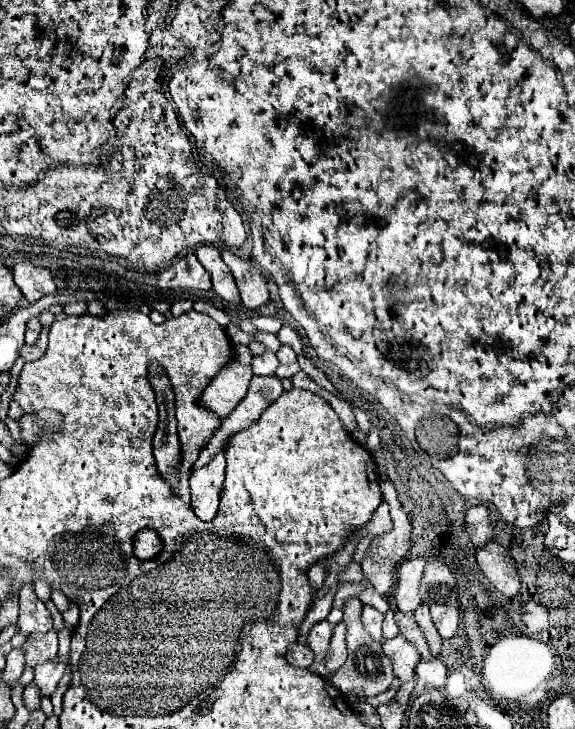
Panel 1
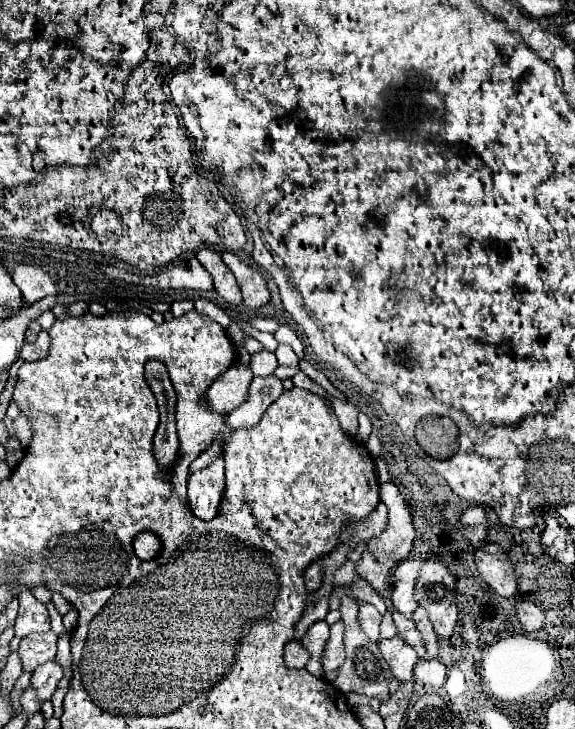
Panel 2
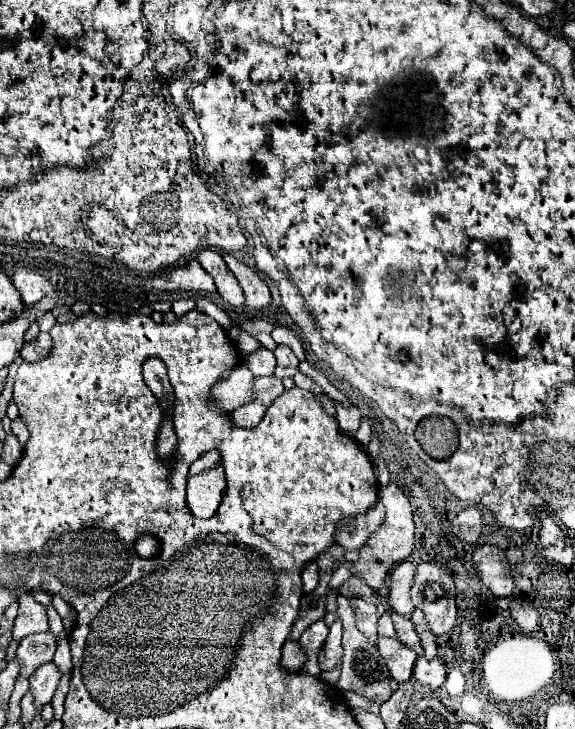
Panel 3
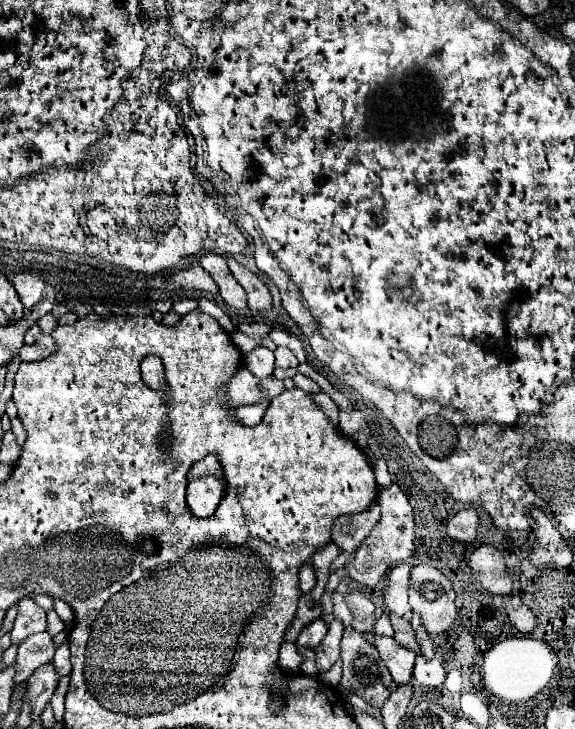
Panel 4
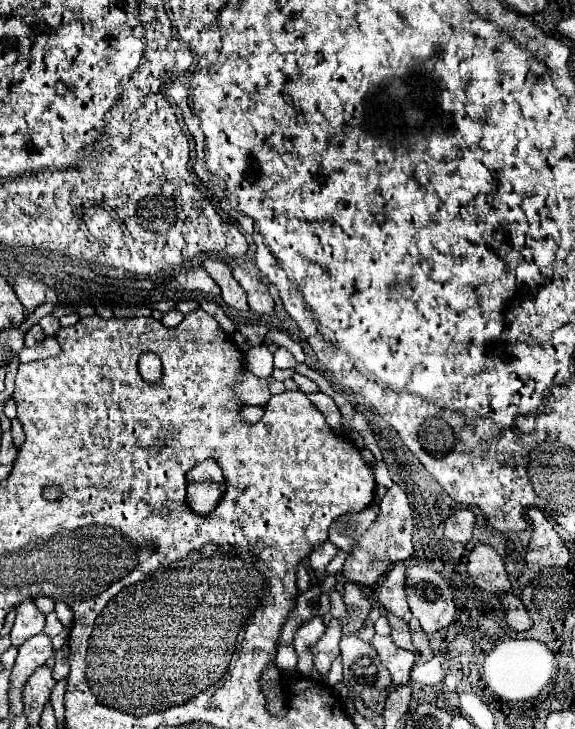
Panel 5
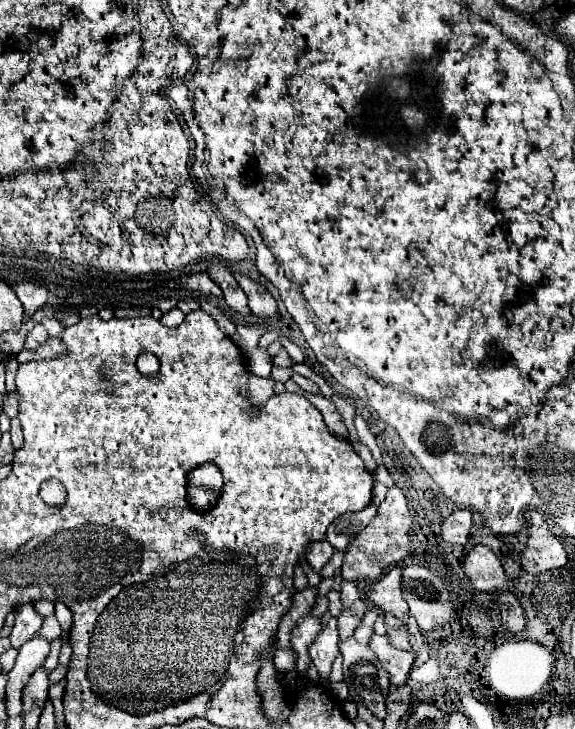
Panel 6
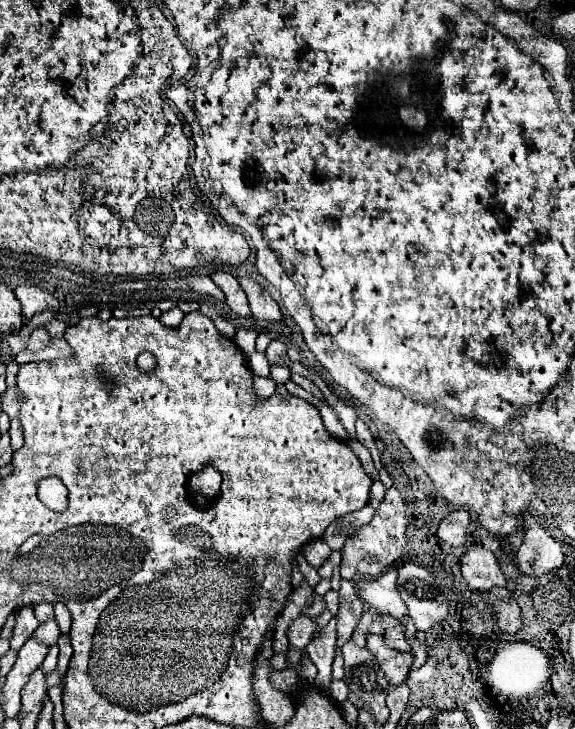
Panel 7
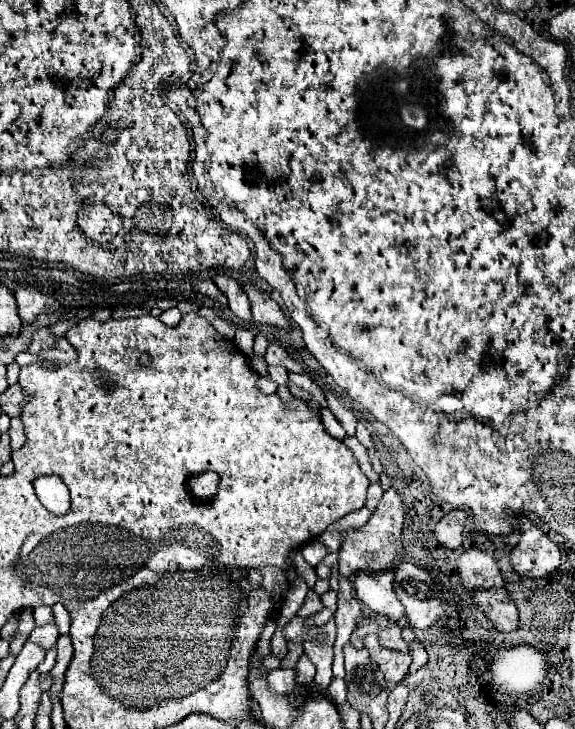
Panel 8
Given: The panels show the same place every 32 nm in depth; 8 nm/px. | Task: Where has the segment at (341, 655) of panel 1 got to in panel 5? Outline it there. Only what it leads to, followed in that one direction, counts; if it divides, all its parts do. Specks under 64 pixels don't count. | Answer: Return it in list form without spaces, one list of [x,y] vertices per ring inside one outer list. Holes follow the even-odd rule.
[[[332,618],[326,626],[326,632],[322,634],[322,638],[310,648],[312,656],[314,656],[314,666],[320,674],[326,674],[332,666],[332,662],[336,660],[336,656],[340,654],[338,650],[338,642],[342,638],[340,632],[340,622],[336,618]]]

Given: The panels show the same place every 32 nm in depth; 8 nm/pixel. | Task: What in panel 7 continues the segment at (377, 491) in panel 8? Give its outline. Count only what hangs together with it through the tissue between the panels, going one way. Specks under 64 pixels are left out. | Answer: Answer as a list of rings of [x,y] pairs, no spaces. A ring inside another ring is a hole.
[[[376,480],[376,482],[372,484],[372,488],[370,488],[370,498],[368,498],[370,502],[368,502],[368,506],[376,508],[376,506],[380,504],[380,500],[384,498],[384,494],[386,494],[386,488],[382,486],[382,482],[378,482],[378,480]]]

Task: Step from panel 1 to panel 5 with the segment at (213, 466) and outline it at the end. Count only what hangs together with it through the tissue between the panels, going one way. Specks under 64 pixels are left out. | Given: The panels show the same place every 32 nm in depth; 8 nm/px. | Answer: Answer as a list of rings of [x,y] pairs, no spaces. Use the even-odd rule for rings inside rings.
[[[192,482],[192,484],[188,484],[186,500],[196,514],[206,516],[216,508],[220,496],[222,496],[222,492],[216,484],[212,484],[212,482]]]

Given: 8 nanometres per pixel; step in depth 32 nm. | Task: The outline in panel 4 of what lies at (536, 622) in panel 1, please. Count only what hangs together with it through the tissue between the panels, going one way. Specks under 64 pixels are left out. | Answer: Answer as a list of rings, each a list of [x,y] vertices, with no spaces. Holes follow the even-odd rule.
[[[506,596],[504,604],[508,608],[508,620],[516,626],[518,632],[530,632],[536,626],[536,618],[528,606],[522,604],[518,596]]]

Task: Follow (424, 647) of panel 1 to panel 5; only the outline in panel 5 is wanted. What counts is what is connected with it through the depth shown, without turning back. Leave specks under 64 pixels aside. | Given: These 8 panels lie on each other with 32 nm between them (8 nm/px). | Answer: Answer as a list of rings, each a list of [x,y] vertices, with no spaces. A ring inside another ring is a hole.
[[[392,614],[386,616],[388,618],[388,624],[392,628],[392,642],[398,646],[398,648],[404,648],[404,650],[414,650],[414,644],[412,644],[412,636],[410,636],[410,628],[408,624],[402,620],[402,618],[396,618]]]

